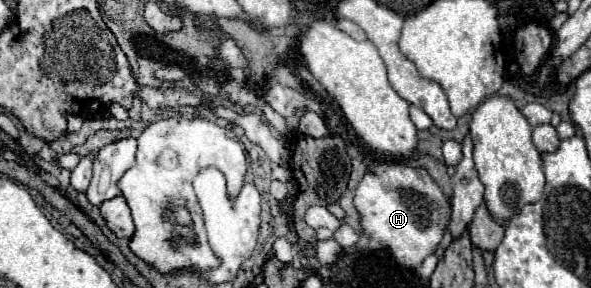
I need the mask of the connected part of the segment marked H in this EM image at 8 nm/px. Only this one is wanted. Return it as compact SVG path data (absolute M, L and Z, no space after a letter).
M399 163L369 165L359 183L359 191L355 191L353 203L359 211L365 237L383 243L397 263L409 269L421 265L423 259L437 249L451 217L451 203L431 175L423 167Z

